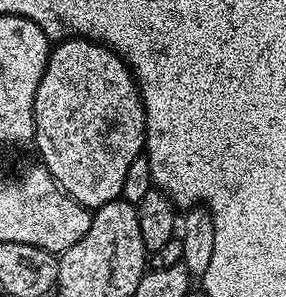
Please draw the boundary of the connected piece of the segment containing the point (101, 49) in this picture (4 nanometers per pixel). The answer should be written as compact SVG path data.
M74 37L59 42L49 52L42 83L38 83L38 95L34 95L34 123L34 146L40 152L39 160L44 168L50 171L64 192L90 211L120 197L130 163L145 152L144 104L140 89L125 61L99 41Z

